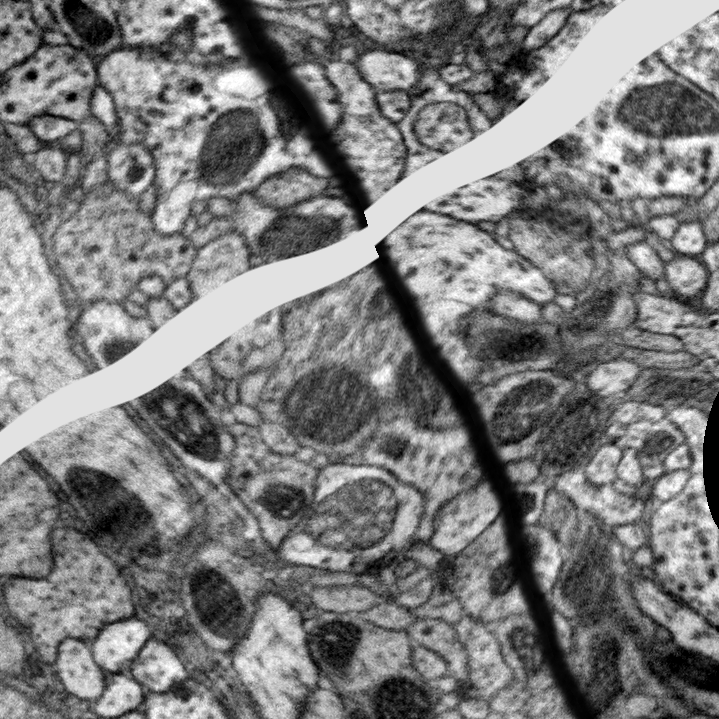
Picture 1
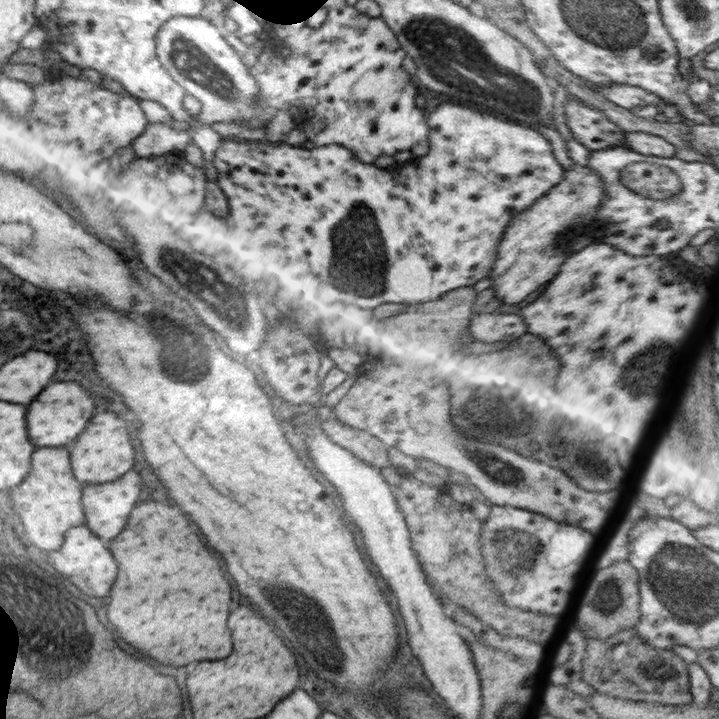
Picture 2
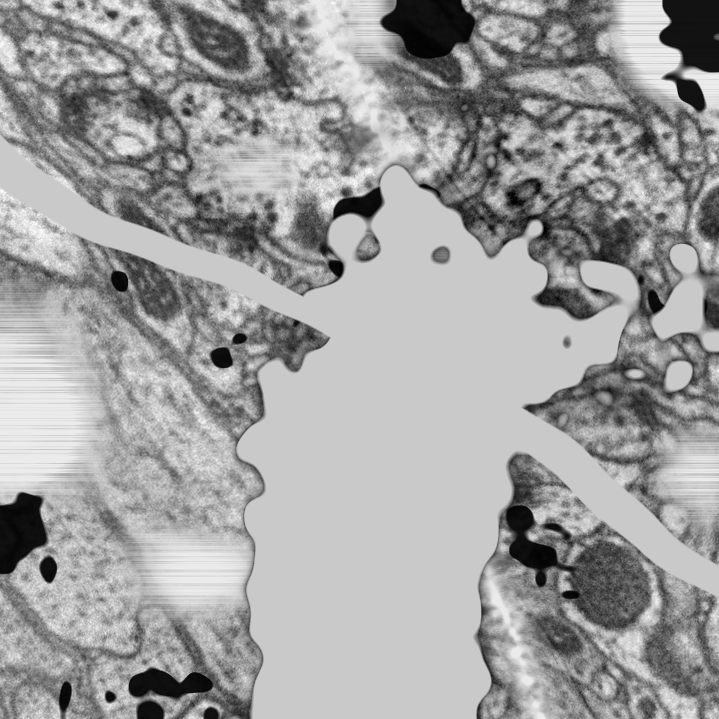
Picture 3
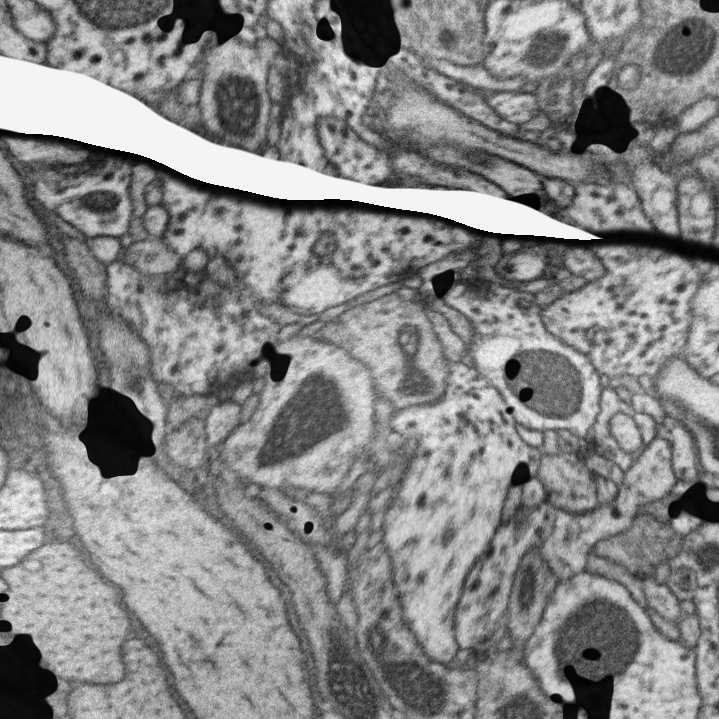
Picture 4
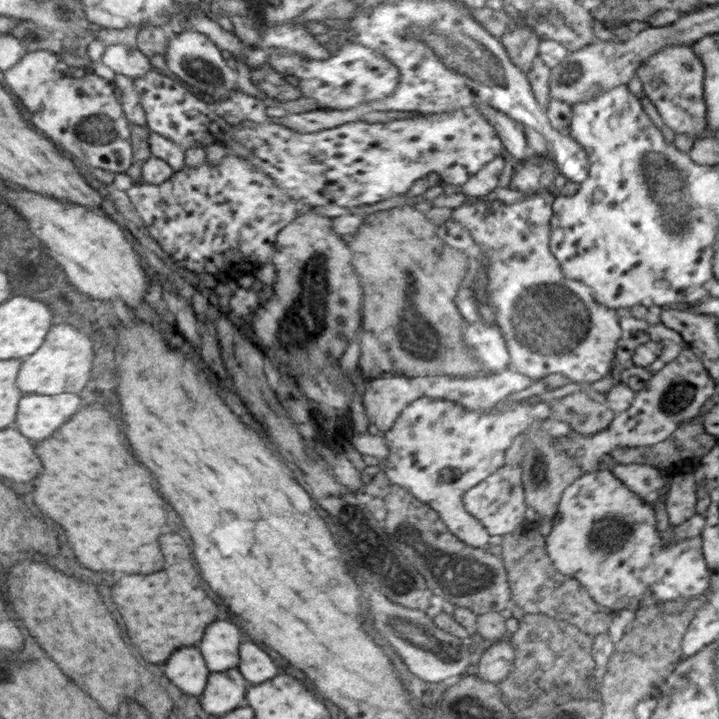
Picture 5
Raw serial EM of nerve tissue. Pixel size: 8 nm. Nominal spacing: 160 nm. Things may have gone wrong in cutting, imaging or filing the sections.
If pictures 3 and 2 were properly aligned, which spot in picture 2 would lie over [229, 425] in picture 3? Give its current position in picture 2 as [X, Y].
[303, 437]

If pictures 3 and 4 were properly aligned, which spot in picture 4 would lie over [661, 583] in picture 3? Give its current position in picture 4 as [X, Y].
[648, 621]

